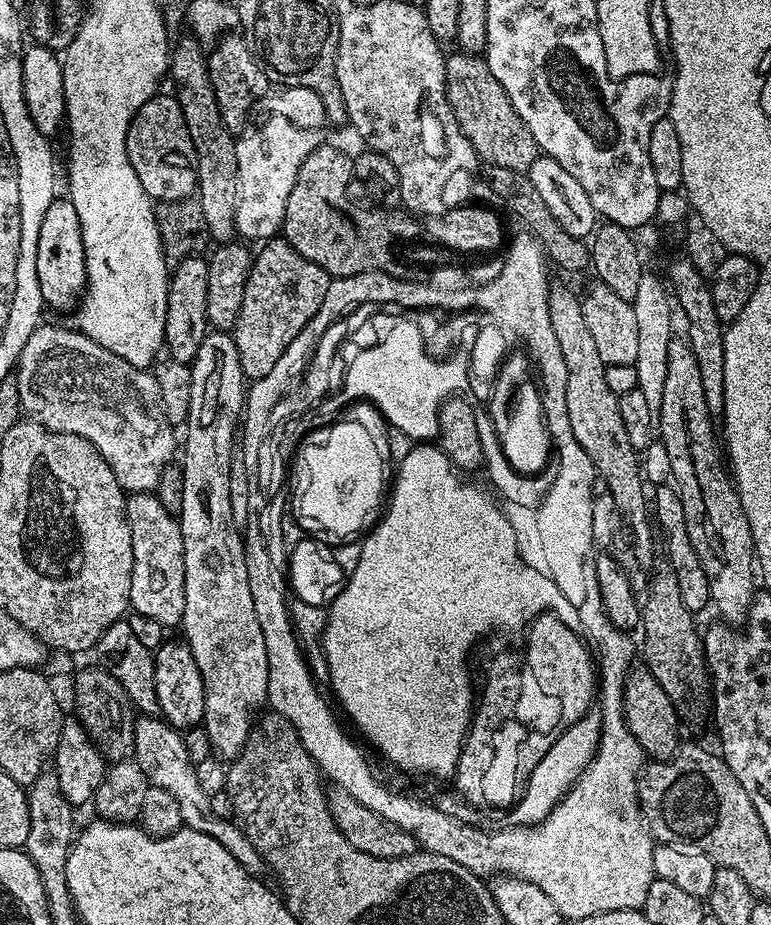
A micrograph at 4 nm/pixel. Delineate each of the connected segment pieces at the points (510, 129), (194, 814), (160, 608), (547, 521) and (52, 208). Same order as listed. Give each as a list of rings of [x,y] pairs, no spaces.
[[[476,54],[459,55],[449,55],[444,62],[447,107],[485,165],[527,173],[528,168],[534,166],[536,157],[541,155],[540,147],[534,142],[534,134],[526,130],[526,122],[518,118],[518,110],[514,110],[506,90],[502,90],[498,78],[490,74],[487,59]]]
[[[140,714],[135,717],[135,721],[132,756],[136,765],[140,767],[142,774],[146,774],[151,787],[166,790],[166,794],[171,794],[175,798],[178,802],[178,810],[182,810],[183,827],[192,828],[202,834],[210,834],[210,838],[222,842],[222,846],[230,850],[230,854],[234,854],[237,862],[250,875],[263,877],[266,865],[258,850],[254,850],[250,838],[246,838],[244,831],[231,819],[224,819],[211,813],[209,796],[202,792],[200,773],[197,765],[192,764],[186,754],[183,735],[160,716]]]
[[[134,492],[127,497],[128,525],[132,535],[134,566],[132,567],[132,585],[130,586],[130,608],[137,616],[154,618],[154,622],[165,626],[179,625],[184,607],[184,539],[177,517],[170,515],[166,506],[152,492]]]
[[[559,480],[552,484],[538,506],[536,516],[536,532],[538,544],[542,554],[542,564],[545,571],[554,578],[563,596],[574,610],[578,610],[581,629],[584,631],[588,648],[595,653],[598,663],[598,696],[608,696],[608,688],[616,688],[616,692],[624,692],[627,675],[633,667],[633,658],[636,658],[636,644],[634,646],[629,633],[617,628],[611,619],[605,614],[604,603],[601,600],[600,583],[597,580],[596,547],[593,542],[593,486],[594,483],[588,480],[588,484],[580,484],[580,480]]]
[[[52,199],[50,206],[46,206],[46,214],[42,214],[42,226],[38,226],[36,273],[42,298],[49,309],[71,305],[84,291],[86,258],[82,246],[82,222],[78,222],[78,210],[74,210],[74,202],[70,199]]]

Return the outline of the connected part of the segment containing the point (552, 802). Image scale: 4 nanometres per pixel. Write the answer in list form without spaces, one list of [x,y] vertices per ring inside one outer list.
[[[589,714],[575,725],[574,734],[561,734],[556,737],[550,750],[546,750],[546,758],[530,774],[527,784],[518,803],[511,809],[511,823],[516,826],[535,826],[547,818],[548,813],[564,799],[564,794],[571,790],[573,784],[580,779],[592,757],[596,755],[594,740],[600,740],[600,716]]]

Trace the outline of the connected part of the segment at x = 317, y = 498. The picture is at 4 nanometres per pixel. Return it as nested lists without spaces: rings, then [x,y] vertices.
[[[356,402],[349,408],[352,409],[341,420],[314,429],[301,442],[296,452],[296,481],[290,504],[302,519],[325,528],[332,536],[359,537],[378,519],[378,509],[390,484],[388,459],[392,448],[388,445],[390,428],[379,408],[367,402]]]

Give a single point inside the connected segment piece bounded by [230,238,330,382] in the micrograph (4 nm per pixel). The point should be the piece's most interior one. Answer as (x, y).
(283, 290)

